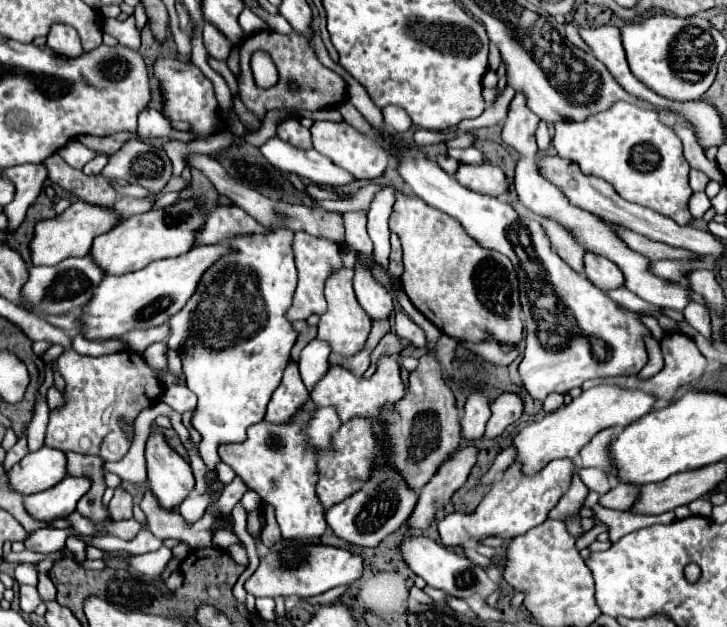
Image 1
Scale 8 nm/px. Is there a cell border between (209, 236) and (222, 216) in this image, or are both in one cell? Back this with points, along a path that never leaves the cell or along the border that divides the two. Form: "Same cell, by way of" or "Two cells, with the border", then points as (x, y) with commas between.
Same cell, by way of (226, 226)

